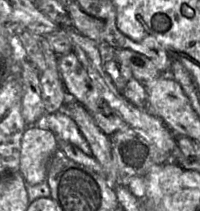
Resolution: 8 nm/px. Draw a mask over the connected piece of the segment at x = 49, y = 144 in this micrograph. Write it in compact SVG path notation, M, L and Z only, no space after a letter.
M36 125L27 127L22 137L18 169L27 185L45 181L49 161L58 149L59 141L52 131Z

